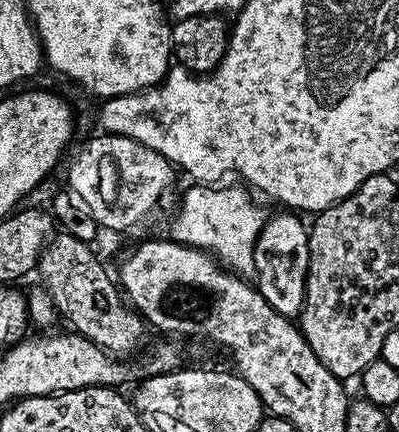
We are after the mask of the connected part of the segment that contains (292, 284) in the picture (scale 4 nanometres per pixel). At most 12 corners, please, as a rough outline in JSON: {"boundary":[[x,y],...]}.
{"boundary":[[268,215],[255,243],[254,287],[288,318],[303,309],[309,228]]}

